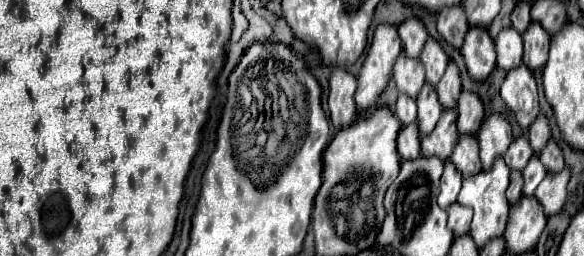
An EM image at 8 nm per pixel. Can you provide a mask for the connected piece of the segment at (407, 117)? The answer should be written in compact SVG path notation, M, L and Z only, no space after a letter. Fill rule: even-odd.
M399 95L397 99L397 107L395 107L395 115L399 117L399 121L403 125L411 125L417 121L417 105L415 105L415 99L407 97L407 95Z

